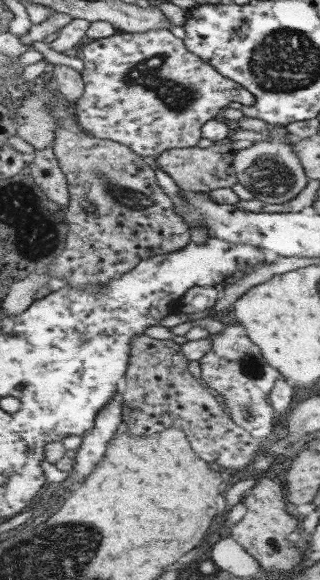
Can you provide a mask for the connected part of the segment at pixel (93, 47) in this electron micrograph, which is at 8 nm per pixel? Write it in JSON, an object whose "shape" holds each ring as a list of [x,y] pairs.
{"shape":[[[169,29],[118,32],[107,38],[86,41],[79,52],[84,61],[82,80],[87,86],[84,98],[77,105],[80,127],[97,138],[124,144],[139,156],[152,161],[171,149],[197,147],[197,142],[204,137],[205,124],[231,104],[253,106],[257,103],[249,90],[229,80],[212,64],[193,54],[184,39],[177,38]]]}

